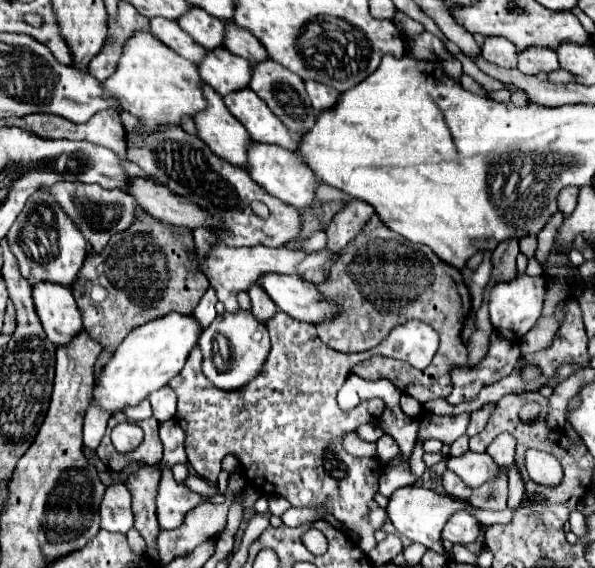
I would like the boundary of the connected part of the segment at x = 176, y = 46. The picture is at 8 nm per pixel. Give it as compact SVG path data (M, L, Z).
M152 18L150 28L158 40L162 40L168 48L172 48L186 60L198 64L202 62L202 56L206 56L206 50L198 42L194 42L194 38L190 38L184 30L180 30L176 22L170 22L166 18Z

